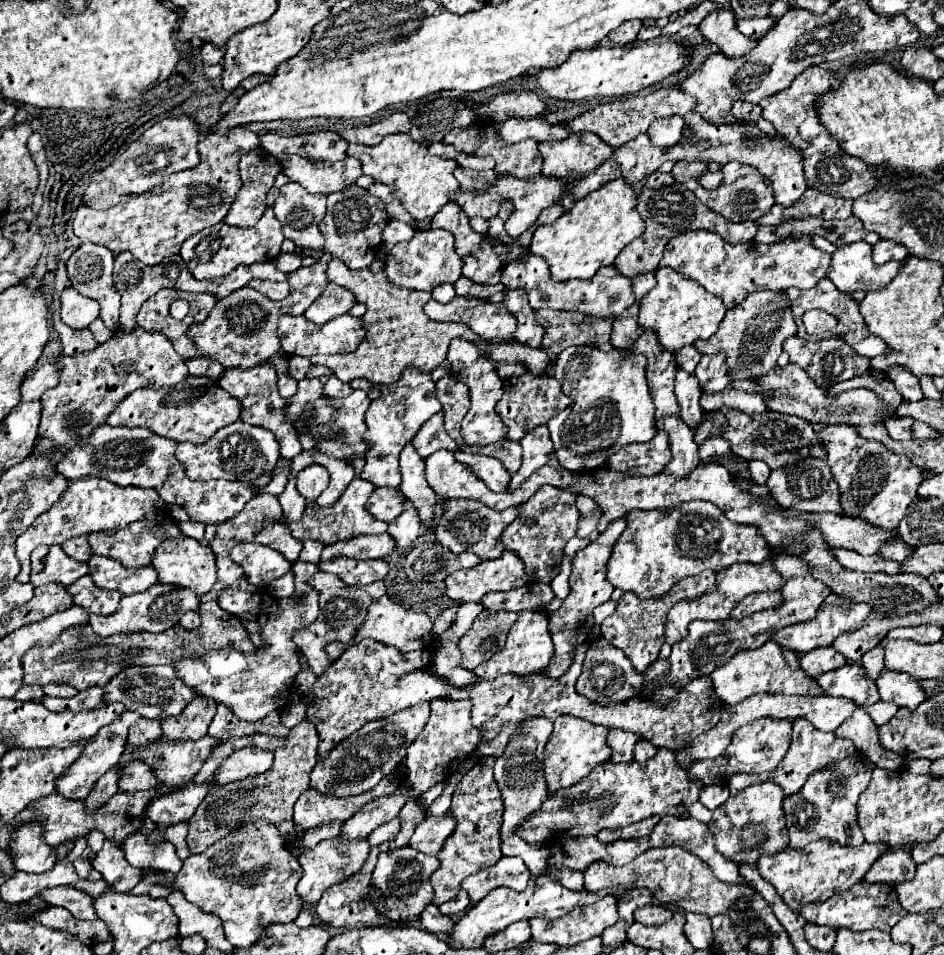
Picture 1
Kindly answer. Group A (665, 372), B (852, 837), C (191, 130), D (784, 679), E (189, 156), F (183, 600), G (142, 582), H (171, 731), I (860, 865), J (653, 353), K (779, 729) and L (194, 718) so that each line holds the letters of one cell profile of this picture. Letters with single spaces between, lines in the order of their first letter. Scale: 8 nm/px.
A J
B
C E
D
F
G
H L
I
K

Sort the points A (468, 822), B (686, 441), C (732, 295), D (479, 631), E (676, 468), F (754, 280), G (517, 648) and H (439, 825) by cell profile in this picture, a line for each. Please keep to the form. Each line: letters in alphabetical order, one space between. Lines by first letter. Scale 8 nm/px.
A
B E
C F
D
G
H

